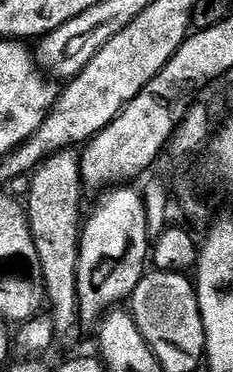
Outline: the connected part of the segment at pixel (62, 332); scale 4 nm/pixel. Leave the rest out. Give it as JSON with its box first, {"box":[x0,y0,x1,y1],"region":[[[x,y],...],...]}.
{"box":[25,149,84,340],"region":[[[74,149],[61,150],[48,156],[32,172],[30,200],[25,200],[26,215],[30,218],[32,241],[42,266],[44,295],[54,308],[48,311],[54,321],[54,334],[59,340],[74,339],[78,335],[78,290],[76,269],[78,268],[78,246],[82,243],[84,210],[79,152]]]}

